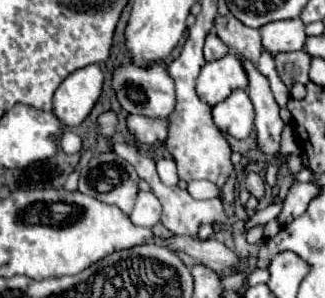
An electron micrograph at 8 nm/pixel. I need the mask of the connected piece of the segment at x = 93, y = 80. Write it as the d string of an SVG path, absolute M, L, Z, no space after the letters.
M99 64L71 72L53 96L53 112L65 126L79 126L101 96L103 72Z

